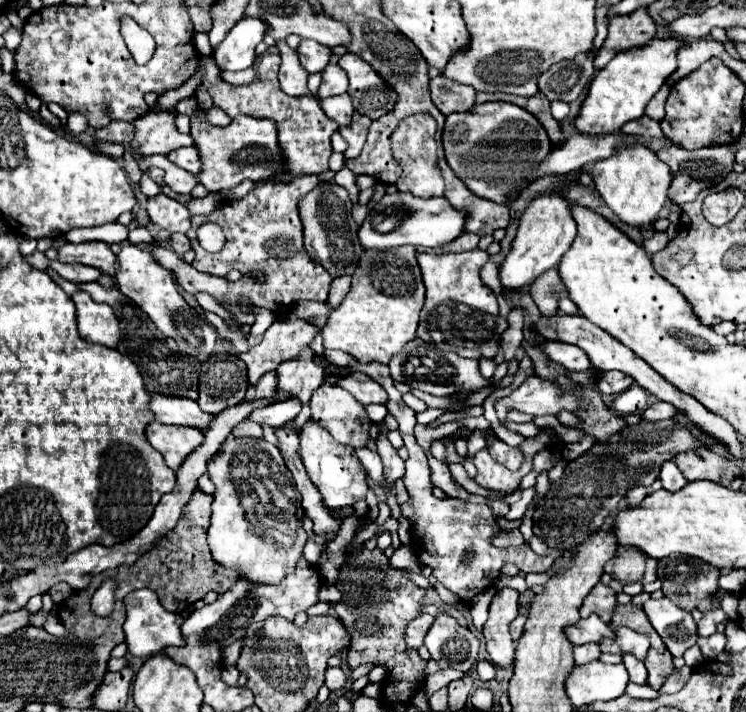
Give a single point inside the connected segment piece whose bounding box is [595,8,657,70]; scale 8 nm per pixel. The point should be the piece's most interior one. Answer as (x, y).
(635, 29)

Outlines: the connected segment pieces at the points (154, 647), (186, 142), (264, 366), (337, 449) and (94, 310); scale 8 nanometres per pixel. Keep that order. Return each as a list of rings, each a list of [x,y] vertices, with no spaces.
[[[135,590],[129,596],[125,596],[125,606],[127,606],[127,620],[123,624],[123,630],[125,630],[125,636],[127,636],[125,642],[127,642],[129,652],[133,656],[145,658],[145,656],[159,654],[167,646],[185,646],[185,640],[183,640],[183,634],[181,634],[181,624],[183,624],[185,618],[181,614],[167,612],[159,604],[155,592]]]
[[[147,112],[141,118],[133,120],[135,136],[131,148],[139,156],[151,154],[169,154],[177,148],[191,146],[191,136],[179,134],[175,128],[175,116],[167,112]]]
[[[295,314],[277,318],[265,332],[261,344],[238,355],[247,364],[249,384],[255,384],[265,372],[275,370],[277,364],[297,358],[299,350],[307,346],[313,336],[315,330],[311,330],[311,324],[297,318]]]
[[[305,422],[305,426],[301,428],[299,434],[299,456],[307,468],[307,474],[311,478],[311,482],[319,488],[323,500],[327,506],[331,508],[341,508],[347,504],[355,504],[357,500],[365,498],[367,494],[367,480],[365,480],[365,470],[361,466],[361,462],[357,460],[357,456],[353,454],[355,448],[339,444],[329,430],[325,430],[323,426],[319,426],[317,422]]]
[[[75,292],[71,298],[77,308],[79,336],[87,342],[115,348],[121,332],[113,308],[109,308],[109,304],[93,302],[91,296],[85,292]]]

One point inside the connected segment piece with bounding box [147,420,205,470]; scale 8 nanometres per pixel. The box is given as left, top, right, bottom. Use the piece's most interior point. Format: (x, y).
(174, 442)

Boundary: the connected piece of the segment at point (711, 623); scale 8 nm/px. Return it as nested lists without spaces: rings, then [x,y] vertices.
[[[711,594],[711,610],[705,612],[705,616],[699,620],[699,636],[709,636],[715,632],[715,626],[719,622],[725,622],[727,620],[727,614],[721,610],[721,604],[719,600],[715,598],[715,594]]]

